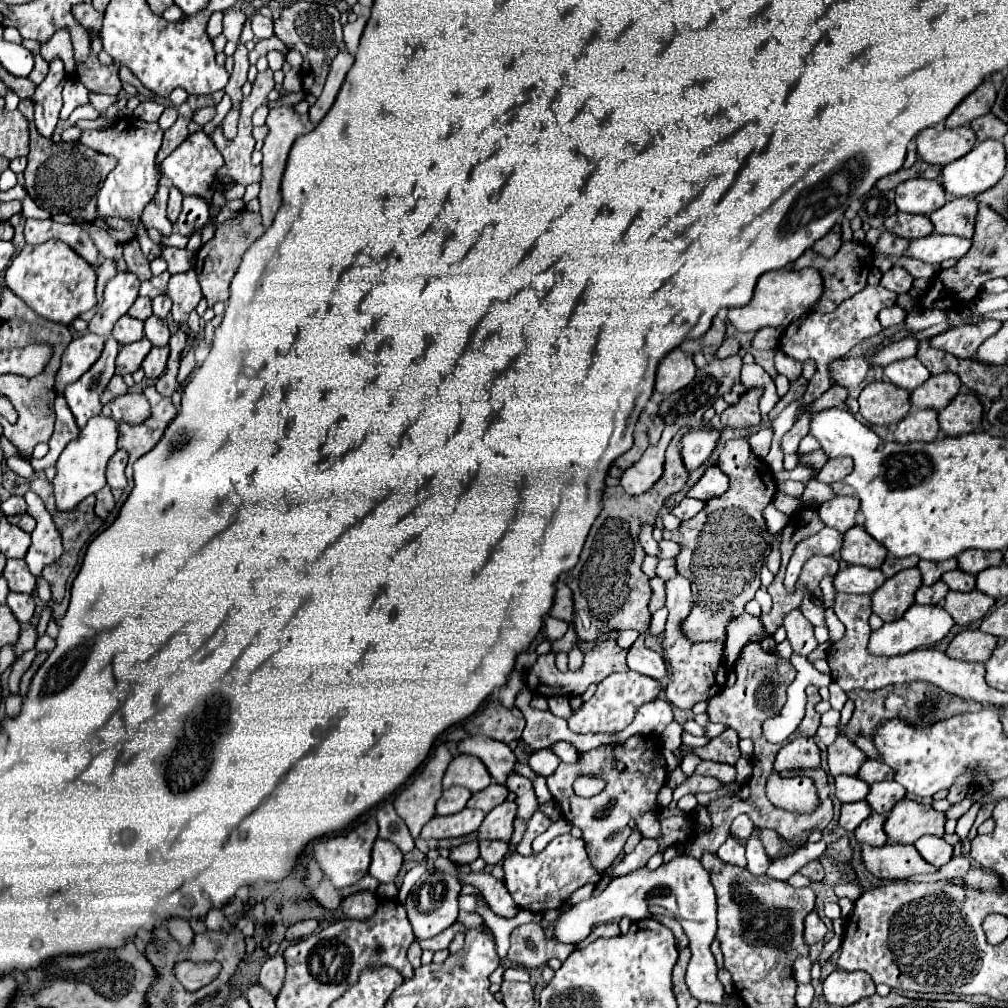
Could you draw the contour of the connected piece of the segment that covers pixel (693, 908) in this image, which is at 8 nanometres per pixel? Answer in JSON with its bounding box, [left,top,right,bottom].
[554,851,726,1005]

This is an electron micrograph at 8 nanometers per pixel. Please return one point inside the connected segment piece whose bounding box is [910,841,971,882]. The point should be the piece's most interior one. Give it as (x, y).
(957, 867)

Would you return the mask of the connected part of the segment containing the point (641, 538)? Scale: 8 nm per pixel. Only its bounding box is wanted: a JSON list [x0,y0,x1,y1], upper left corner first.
[638,524,659,557]

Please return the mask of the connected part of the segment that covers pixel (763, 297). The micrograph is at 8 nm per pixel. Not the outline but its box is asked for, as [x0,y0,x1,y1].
[728,267,824,331]

